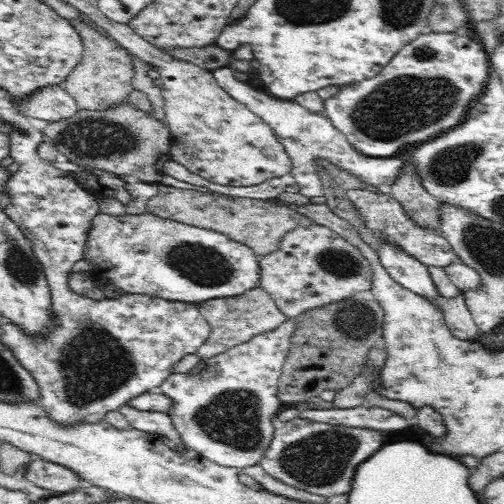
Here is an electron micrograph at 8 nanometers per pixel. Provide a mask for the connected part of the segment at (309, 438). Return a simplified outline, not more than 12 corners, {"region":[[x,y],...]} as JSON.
{"region":[[296,417],[259,465],[288,486],[350,492],[380,431]]}

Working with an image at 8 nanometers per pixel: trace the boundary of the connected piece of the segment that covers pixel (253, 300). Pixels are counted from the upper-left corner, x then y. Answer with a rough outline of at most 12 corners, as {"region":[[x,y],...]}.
{"region":[[261,286],[198,303],[214,358],[287,318]]}

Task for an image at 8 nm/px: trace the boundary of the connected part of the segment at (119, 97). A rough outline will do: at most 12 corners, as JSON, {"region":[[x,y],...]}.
{"region":[[84,21],[82,60],[59,86],[78,108],[124,102],[131,52]]}

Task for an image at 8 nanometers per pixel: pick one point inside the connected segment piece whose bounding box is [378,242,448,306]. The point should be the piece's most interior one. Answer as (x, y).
(410, 273)

